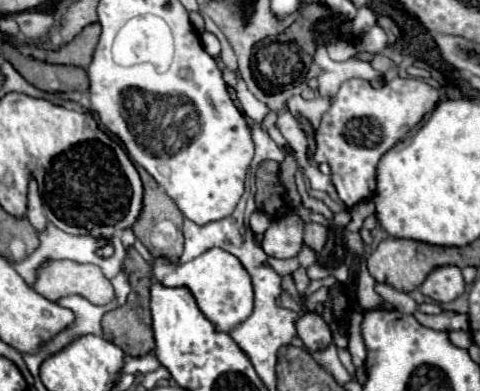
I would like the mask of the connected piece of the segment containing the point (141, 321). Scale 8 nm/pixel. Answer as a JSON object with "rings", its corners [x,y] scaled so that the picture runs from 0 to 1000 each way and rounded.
{"rings":[[[271,629],[263,645],[258,696],[267,701],[267,716],[275,726],[275,747],[271,747],[267,772],[258,783],[246,783],[246,788],[217,803],[213,849],[217,849],[221,870],[242,880],[258,900],[267,900],[275,910],[300,910],[313,895],[321,895],[321,854],[317,854],[317,818],[313,818],[313,788],[308,788],[317,696],[313,696],[313,675],[304,675],[304,665],[283,645],[279,629]]]}

